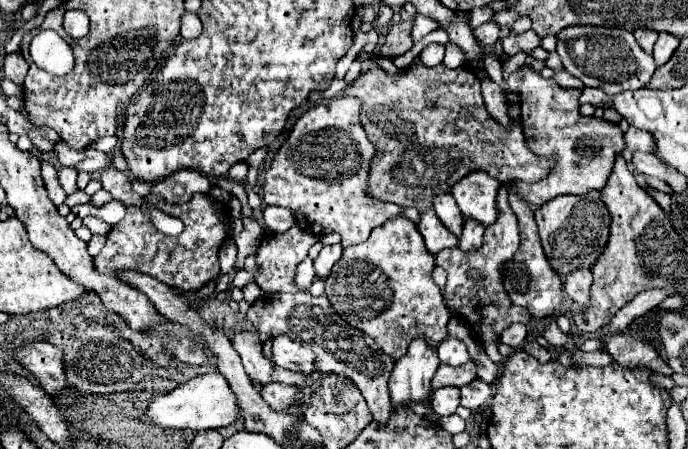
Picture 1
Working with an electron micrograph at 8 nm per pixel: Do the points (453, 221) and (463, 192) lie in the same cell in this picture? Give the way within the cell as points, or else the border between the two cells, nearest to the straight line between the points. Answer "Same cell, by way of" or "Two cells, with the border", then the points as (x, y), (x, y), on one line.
Two cells, with the border (450, 193), (453, 195), (453, 198), (455, 198), (457, 206), (459, 206), (459, 208), (461, 209), (464, 219)

